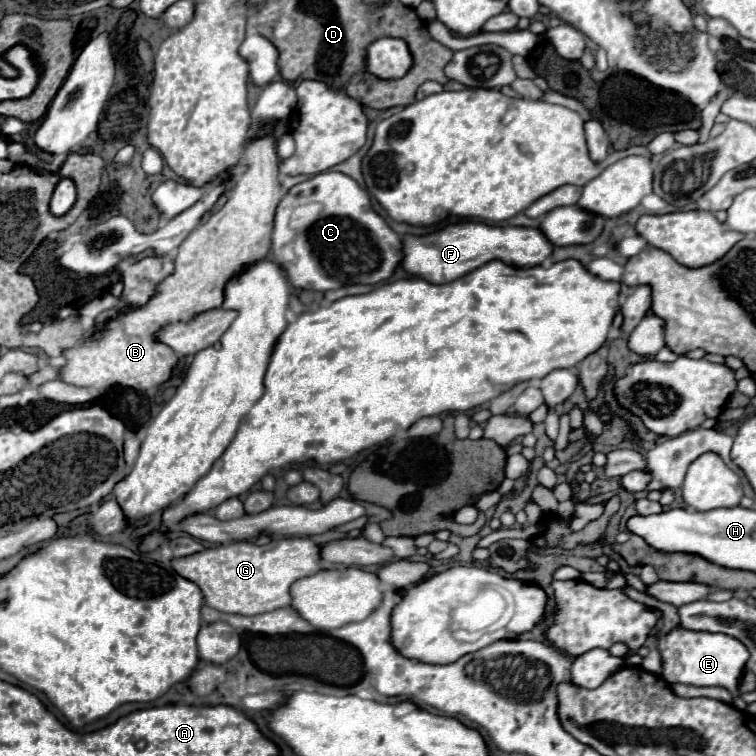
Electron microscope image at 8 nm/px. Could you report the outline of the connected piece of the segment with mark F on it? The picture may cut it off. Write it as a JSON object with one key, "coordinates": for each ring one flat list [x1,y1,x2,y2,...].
{"coordinates":[[460,222,456,226,448,226,440,232,416,238,404,236,404,270,426,278,432,284,452,282,490,260,502,260,510,266,530,268,546,262,552,254,552,242,540,234,538,228,518,228,518,226,488,226,480,222]]}

